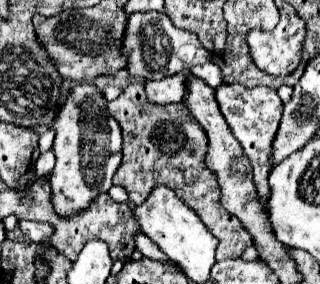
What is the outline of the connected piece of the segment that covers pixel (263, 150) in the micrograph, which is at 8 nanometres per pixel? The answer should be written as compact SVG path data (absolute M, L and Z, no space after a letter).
M222 84L216 88L216 100L220 104L220 110L234 134L234 138L240 142L244 154L250 158L250 164L254 168L254 184L260 196L260 204L268 206L268 176L272 170L272 140L276 138L276 132L280 128L280 112L282 102L272 88L246 88L240 84Z

